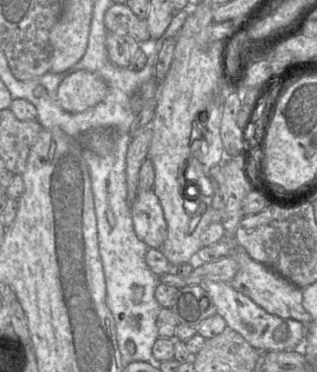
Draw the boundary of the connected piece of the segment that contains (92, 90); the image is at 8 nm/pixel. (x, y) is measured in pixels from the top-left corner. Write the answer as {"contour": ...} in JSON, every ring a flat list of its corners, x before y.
{"contour":[[77,70,67,75,58,87,58,100,69,113,81,113,101,101,108,93,105,80,97,73]]}

